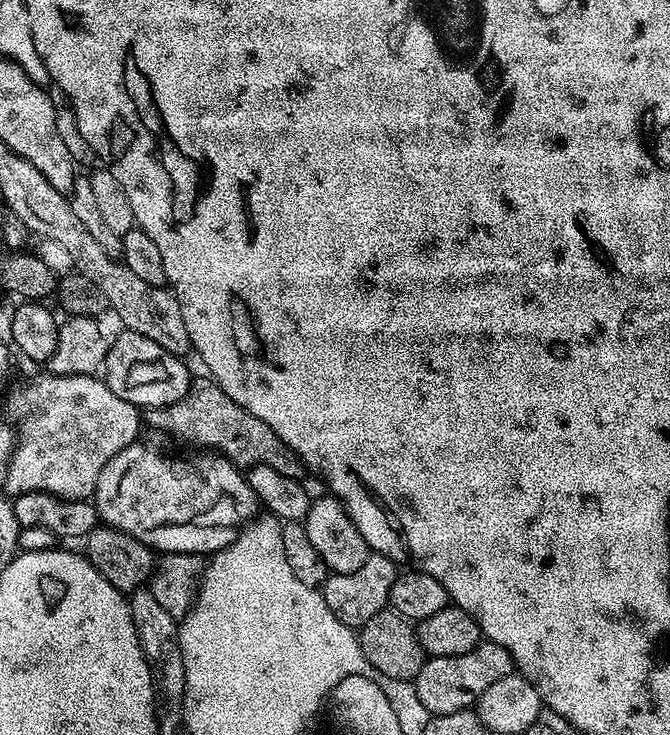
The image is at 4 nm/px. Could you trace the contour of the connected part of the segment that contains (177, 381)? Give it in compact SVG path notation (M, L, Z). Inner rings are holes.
M124 331L121 336L108 345L108 356L103 371L108 372L106 383L118 398L136 405L141 410L165 408L178 402L188 393L188 368L179 356L170 354L158 342L142 338L137 332Z

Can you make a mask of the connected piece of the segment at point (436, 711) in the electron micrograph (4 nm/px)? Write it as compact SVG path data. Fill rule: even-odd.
M482 642L470 654L461 656L428 656L425 659L422 670L418 670L415 678L415 686L418 690L418 698L422 698L422 706L432 716L442 714L454 714L471 709L482 694L498 678L506 678L513 675L514 665L510 654L502 646Z

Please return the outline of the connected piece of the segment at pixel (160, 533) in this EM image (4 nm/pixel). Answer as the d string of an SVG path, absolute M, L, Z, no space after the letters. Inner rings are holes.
M137 438L133 444L127 444L121 452L114 454L106 466L102 466L94 493L97 517L107 527L117 528L138 538L138 542L160 554L215 554L222 551L225 546L235 542L241 529L257 519L258 501L254 490L250 490L247 475L236 465L224 456L201 456L204 457L200 460L199 468L184 456L171 456L158 445L143 444L143 439Z

